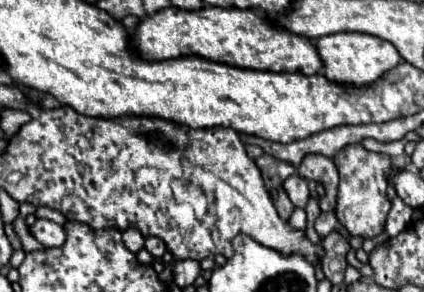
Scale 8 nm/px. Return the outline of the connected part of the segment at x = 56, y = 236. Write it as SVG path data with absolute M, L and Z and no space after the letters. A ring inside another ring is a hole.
M37 220L31 228L31 234L47 248L59 248L65 244L65 230L63 226L51 220Z

